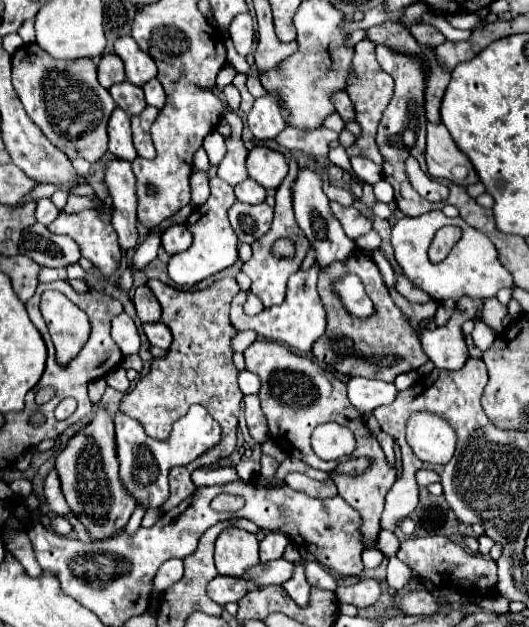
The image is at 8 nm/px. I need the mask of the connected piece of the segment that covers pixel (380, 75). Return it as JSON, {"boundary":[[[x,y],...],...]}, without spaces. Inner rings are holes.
{"boundary":[[[368,39],[360,41],[360,43],[354,47],[352,79],[348,79],[346,91],[348,91],[348,97],[350,97],[352,103],[354,103],[356,123],[360,125],[362,133],[360,133],[360,137],[356,139],[356,143],[354,143],[350,149],[346,149],[346,151],[348,151],[348,157],[360,155],[360,157],[368,157],[368,159],[372,159],[374,163],[382,165],[382,155],[380,155],[380,151],[378,151],[378,147],[376,147],[376,143],[374,143],[374,137],[376,137],[376,129],[378,129],[378,125],[380,125],[382,113],[384,113],[386,105],[388,105],[390,99],[392,99],[392,87],[394,87],[394,83],[392,83],[390,75],[380,69],[380,65],[378,65],[378,61],[376,61],[374,49],[376,49],[376,45],[374,45],[372,41],[368,41]]]}

